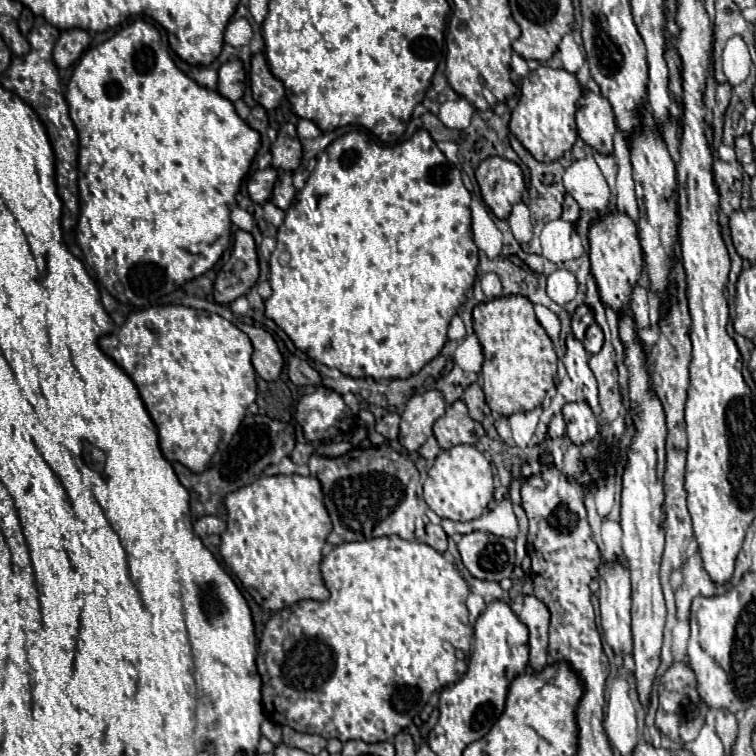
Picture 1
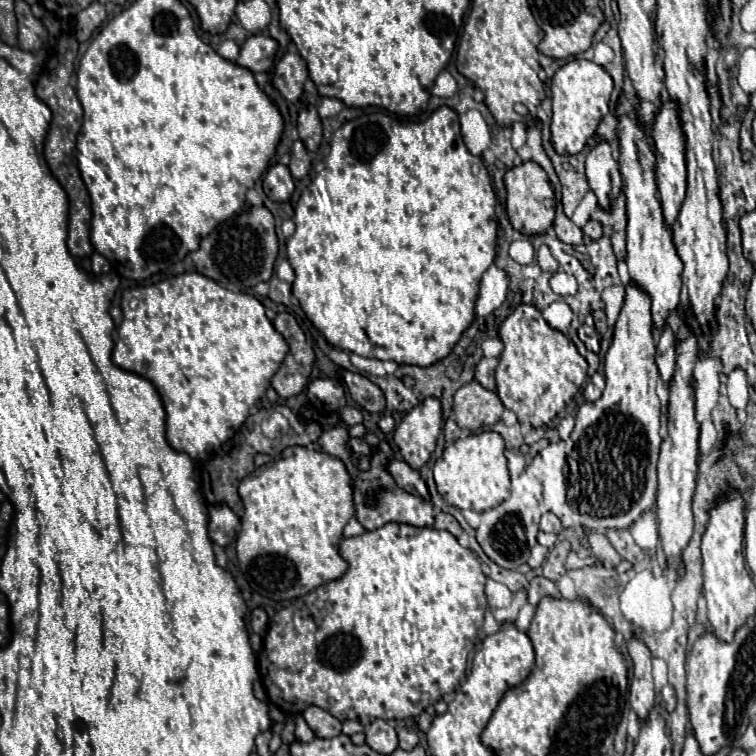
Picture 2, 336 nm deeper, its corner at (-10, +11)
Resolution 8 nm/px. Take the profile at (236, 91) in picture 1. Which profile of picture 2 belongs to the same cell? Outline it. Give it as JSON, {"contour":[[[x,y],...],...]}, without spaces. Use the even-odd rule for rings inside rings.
{"contour":[[[256,34],[242,44],[240,56],[236,62],[252,72],[266,72],[270,68],[270,58],[272,58],[272,64],[276,60],[276,50],[278,50],[278,42],[274,38]]]}

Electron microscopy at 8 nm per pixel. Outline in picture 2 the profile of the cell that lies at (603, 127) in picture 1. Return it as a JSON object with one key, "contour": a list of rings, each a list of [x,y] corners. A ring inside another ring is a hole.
{"contour":[[[608,142],[598,144],[586,158],[586,176],[588,186],[596,194],[598,206],[610,210],[612,202],[622,190],[622,174],[618,160],[614,158],[612,146]]]}

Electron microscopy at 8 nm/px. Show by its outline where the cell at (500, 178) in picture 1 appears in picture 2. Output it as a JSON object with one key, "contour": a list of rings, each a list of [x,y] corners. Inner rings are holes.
{"contour":[[[524,162],[520,166],[514,166],[506,172],[504,176],[506,190],[508,190],[508,202],[506,202],[506,212],[508,218],[520,234],[526,236],[538,236],[546,234],[546,230],[552,226],[554,216],[556,216],[556,196],[554,188],[546,176],[546,172],[536,164],[536,162]]]}

